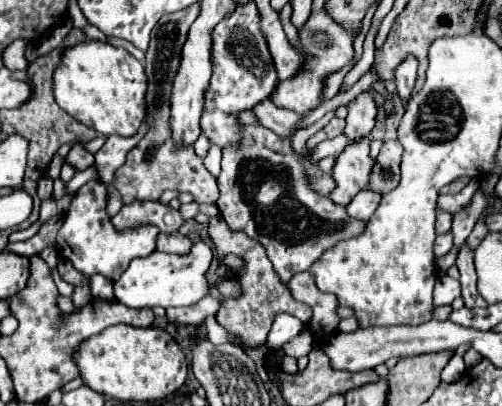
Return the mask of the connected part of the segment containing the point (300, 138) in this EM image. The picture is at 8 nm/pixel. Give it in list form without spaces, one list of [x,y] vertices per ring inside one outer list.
[[[330,111],[324,115],[320,120],[318,120],[313,125],[307,127],[306,129],[298,130],[294,133],[295,136],[292,138],[292,148],[296,153],[302,153],[305,148],[307,140],[313,136],[316,132],[324,128],[331,119],[335,116],[334,111]]]

